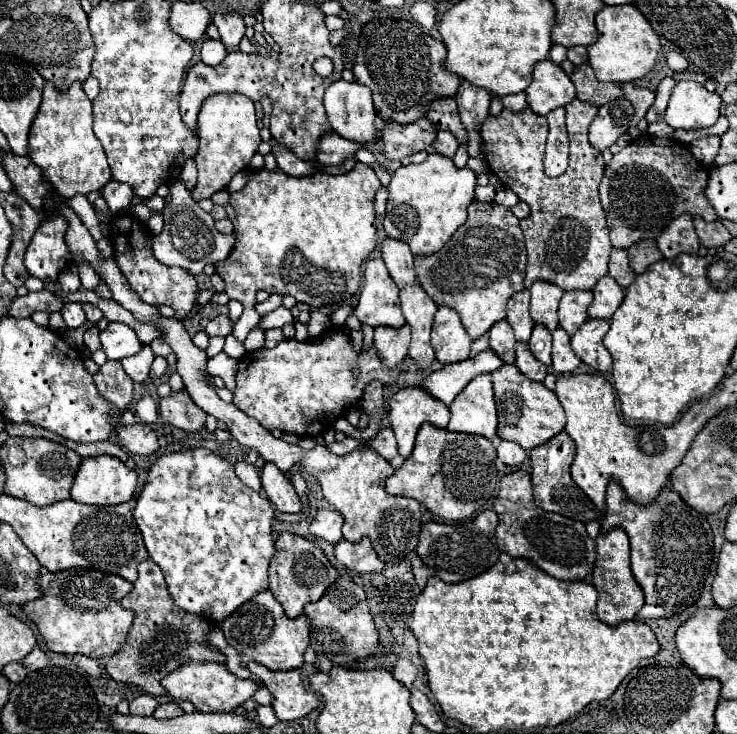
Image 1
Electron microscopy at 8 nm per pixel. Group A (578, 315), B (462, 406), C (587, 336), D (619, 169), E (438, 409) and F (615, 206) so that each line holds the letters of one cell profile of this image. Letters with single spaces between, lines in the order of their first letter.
A
B
C
D F
E

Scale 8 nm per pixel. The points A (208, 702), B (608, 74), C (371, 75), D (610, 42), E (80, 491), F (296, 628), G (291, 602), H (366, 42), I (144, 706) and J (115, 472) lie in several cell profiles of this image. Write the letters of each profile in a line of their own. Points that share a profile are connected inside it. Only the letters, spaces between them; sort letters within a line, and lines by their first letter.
A
B D
C H
E J
F
G
I

